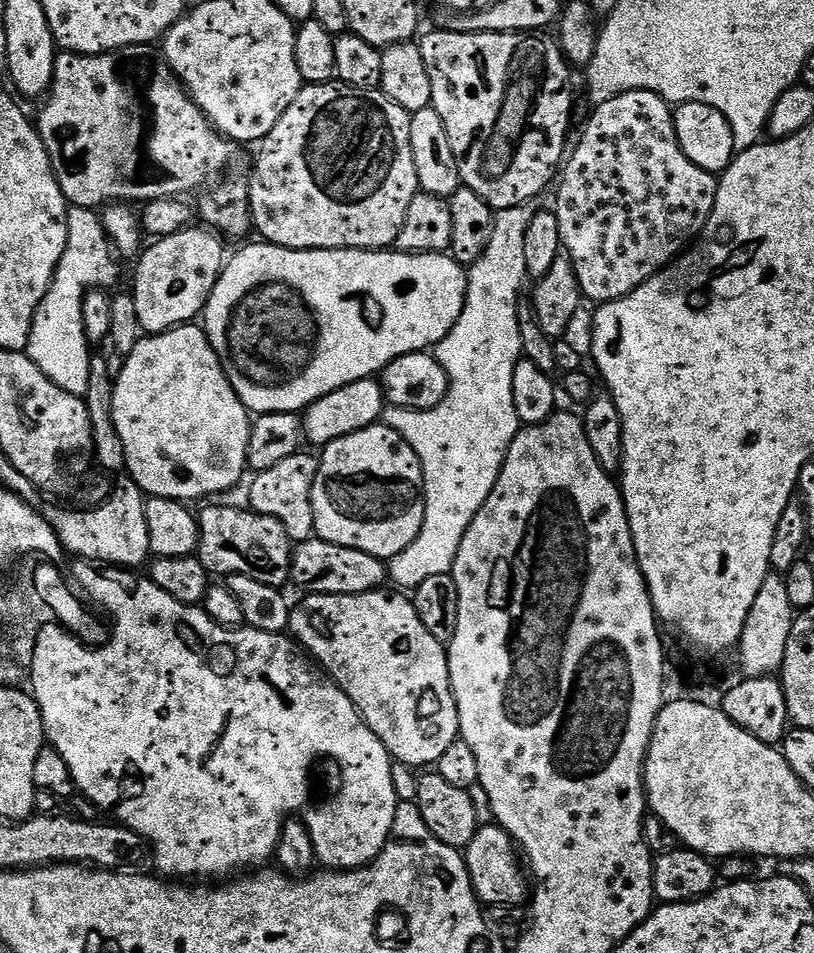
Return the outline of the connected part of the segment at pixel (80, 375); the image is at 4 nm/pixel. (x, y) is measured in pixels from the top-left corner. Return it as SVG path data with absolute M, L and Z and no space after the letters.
M90 208L68 209L68 245L60 259L46 298L36 309L36 322L28 340L26 354L66 394L87 397L93 353L83 328L83 300L92 289L107 289L119 274L112 241L99 211Z

